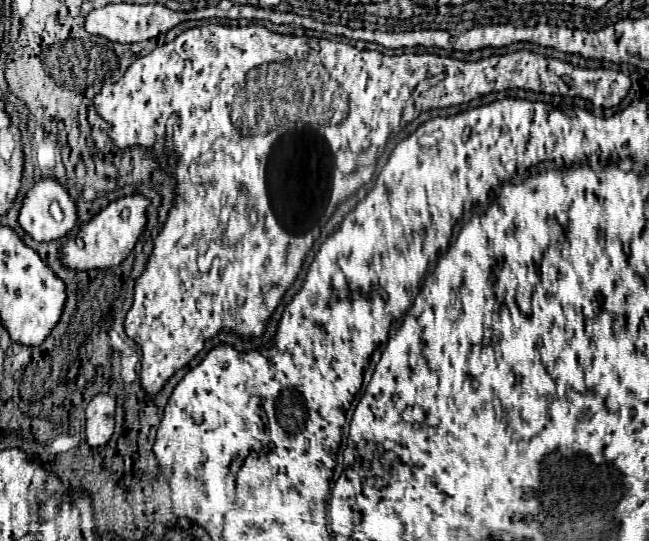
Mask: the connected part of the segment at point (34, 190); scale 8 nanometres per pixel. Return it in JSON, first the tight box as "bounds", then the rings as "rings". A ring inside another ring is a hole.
{"bounds":[17,178,77,242],"rings":[[[45,178],[37,180],[25,194],[17,222],[33,240],[49,242],[63,238],[73,228],[75,218],[77,208],[67,190],[55,178]],[[51,202],[59,204],[63,220],[55,222],[55,218],[51,218],[49,214]]]}

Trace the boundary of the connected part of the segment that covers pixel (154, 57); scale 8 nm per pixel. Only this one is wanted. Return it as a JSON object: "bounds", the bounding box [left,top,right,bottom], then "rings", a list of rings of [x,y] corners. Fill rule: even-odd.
{"bounds":[93,24,631,398],"rings":[[[207,24],[181,32],[175,40],[137,58],[115,84],[105,84],[99,94],[95,94],[93,106],[111,126],[109,138],[119,150],[131,146],[141,146],[145,150],[155,148],[159,132],[165,132],[167,118],[177,114],[173,140],[175,162],[179,164],[169,172],[175,178],[175,204],[169,210],[161,232],[153,240],[153,252],[145,270],[135,280],[133,306],[125,316],[125,334],[143,350],[139,378],[145,394],[155,398],[165,382],[179,368],[191,362],[203,350],[203,344],[219,332],[231,332],[241,340],[249,340],[267,330],[269,318],[283,294],[293,286],[307,252],[319,238],[321,226],[327,224],[341,202],[371,180],[375,160],[383,152],[389,136],[403,128],[401,116],[413,92],[417,92],[415,112],[421,114],[431,108],[467,104],[479,96],[509,88],[525,88],[571,98],[579,96],[599,108],[613,108],[629,94],[631,80],[617,70],[573,68],[563,60],[545,58],[529,50],[489,56],[479,62],[461,62],[433,54],[385,56],[377,50],[357,50],[351,44],[331,42],[327,38],[281,36],[255,24],[243,28]],[[289,58],[303,58],[303,124],[271,126],[267,132],[261,132],[261,126],[247,126],[247,132],[229,132],[227,126],[233,126],[231,104],[237,90],[243,88],[247,72],[261,64],[285,62]],[[419,84],[423,84],[423,88],[417,92]],[[341,148],[353,148],[353,152],[357,148],[359,152],[373,150],[373,162],[349,176],[337,176],[335,154]]]}

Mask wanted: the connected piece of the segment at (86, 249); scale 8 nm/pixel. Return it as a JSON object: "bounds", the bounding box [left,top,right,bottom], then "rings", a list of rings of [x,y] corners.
{"bounds":[61,196,149,270],"rings":[[[127,196],[111,202],[105,210],[95,214],[87,224],[81,226],[75,240],[67,240],[61,248],[61,264],[71,270],[93,270],[93,268],[113,268],[119,266],[125,256],[133,250],[141,230],[145,228],[149,200],[143,196]]]}

